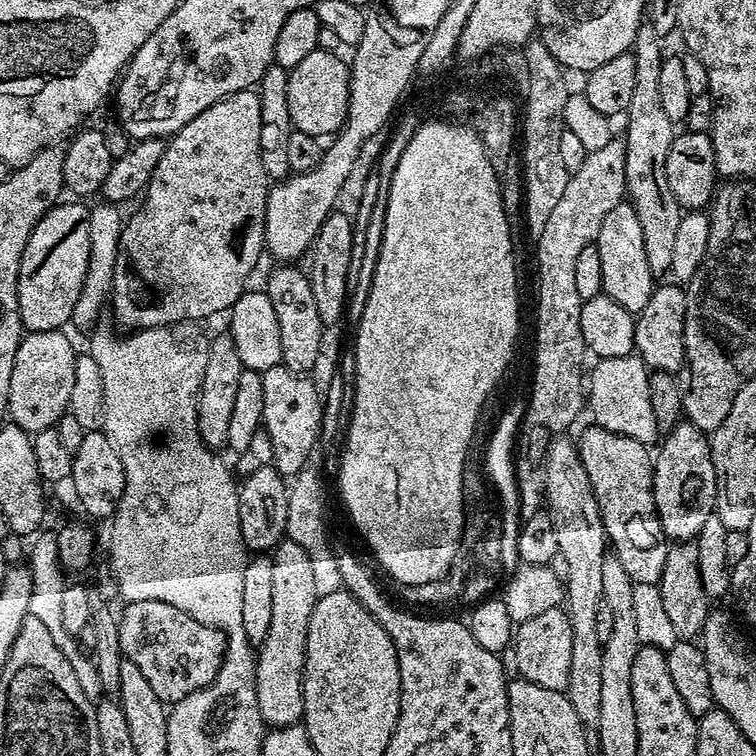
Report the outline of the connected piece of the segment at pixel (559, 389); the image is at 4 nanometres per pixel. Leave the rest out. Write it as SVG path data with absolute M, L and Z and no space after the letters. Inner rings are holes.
M580 108L580 137L578 139L584 143L584 149L589 152L588 156L582 162L582 166L578 166L578 170L571 173L566 190L563 191L562 198L559 199L558 206L551 211L550 218L547 219L545 230L543 230L540 237L534 240L534 246L536 246L536 276L540 279L540 285L536 288L536 373L532 376L532 394L530 393L527 397L528 413L524 418L522 435L518 440L518 455L515 457L515 465L518 469L520 507L524 510L536 510L545 503L544 464L548 455L548 447L555 437L569 431L567 428L579 418L580 411L583 413L586 408L586 364L584 368L586 349L584 347L584 339L582 338L582 306L584 301L580 299L578 294L576 279L574 279L574 266L577 265L578 257L582 255L583 248L596 243L598 230L602 230L602 222L606 219L606 214L610 214L610 210L614 210L614 206L621 204L626 196L626 150L624 149L624 140L607 136L604 133L604 118L601 118L601 116L588 116L588 108Z

